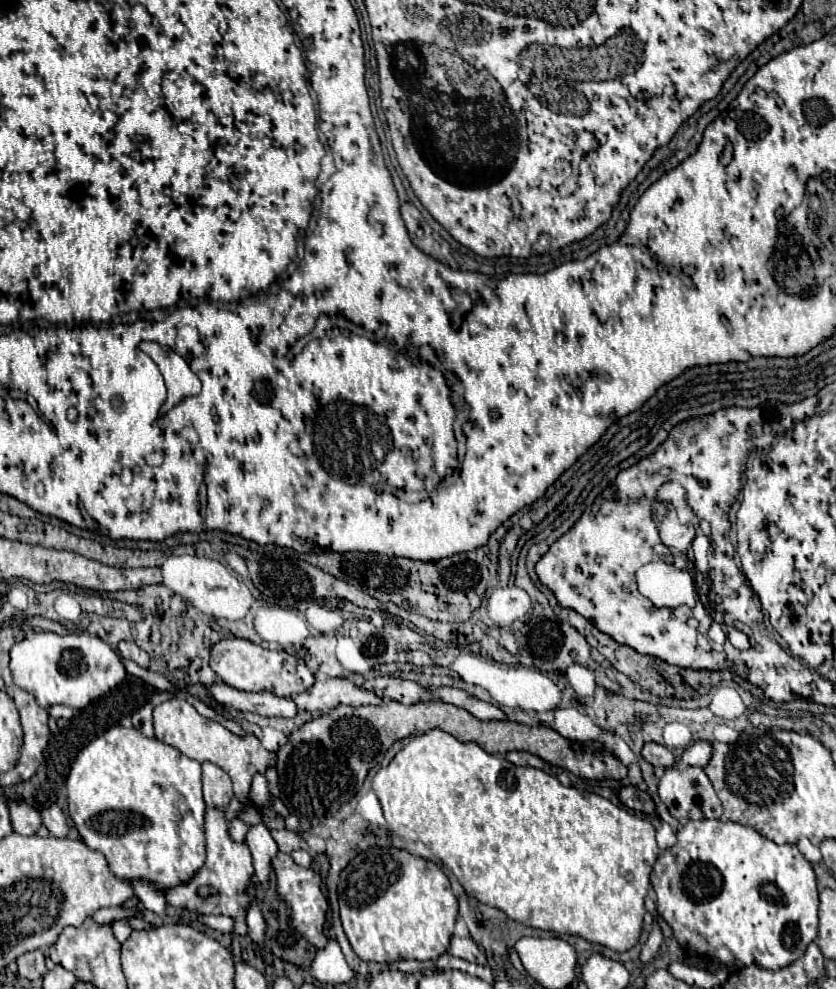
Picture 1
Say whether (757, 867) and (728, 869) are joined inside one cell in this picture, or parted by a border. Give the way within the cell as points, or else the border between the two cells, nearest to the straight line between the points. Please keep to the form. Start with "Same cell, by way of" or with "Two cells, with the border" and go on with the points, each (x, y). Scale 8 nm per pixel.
Same cell, by way of (743, 870)

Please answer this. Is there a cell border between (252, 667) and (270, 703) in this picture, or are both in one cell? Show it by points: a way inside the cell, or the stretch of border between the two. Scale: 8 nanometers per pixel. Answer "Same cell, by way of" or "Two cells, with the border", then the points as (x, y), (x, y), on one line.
Two cells, with the border (218, 680), (245, 692), (268, 690), (269, 692), (279, 693)

